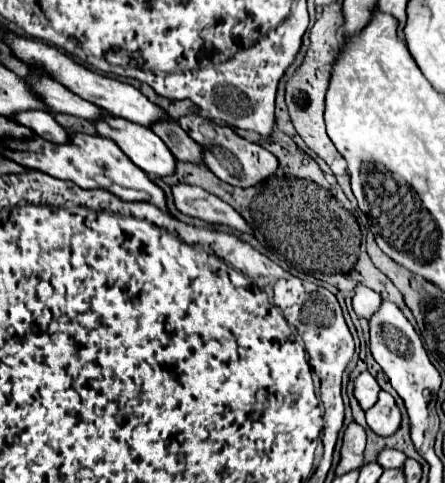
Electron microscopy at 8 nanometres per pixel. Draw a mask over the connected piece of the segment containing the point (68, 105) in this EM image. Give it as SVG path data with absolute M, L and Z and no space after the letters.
M28 76L28 82L44 98L44 102L50 106L52 114L58 114L58 112L72 114L72 116L84 118L88 122L96 122L96 120L108 116L108 112L104 112L104 108L90 104L88 100L76 96L72 90L64 88L62 84L54 82L54 80L38 80L34 76Z

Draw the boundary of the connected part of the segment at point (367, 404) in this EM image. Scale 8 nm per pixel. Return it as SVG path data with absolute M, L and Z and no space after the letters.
M362 372L354 384L354 396L360 402L360 408L362 410L372 408L378 400L378 394L380 394L380 386L374 380L374 376L370 372Z

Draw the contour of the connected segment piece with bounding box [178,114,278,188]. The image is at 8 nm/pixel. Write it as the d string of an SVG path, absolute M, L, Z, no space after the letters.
M190 114L190 116L182 116L178 120L178 124L188 132L190 138L194 138L198 144L202 144L206 148L204 152L204 162L206 166L224 182L228 182L230 186L238 186L238 188L250 188L256 186L260 180L266 180L268 176L272 176L278 170L278 160L272 152L264 150L258 144L252 144L244 138L240 138L232 128L228 126L218 126L208 118Z

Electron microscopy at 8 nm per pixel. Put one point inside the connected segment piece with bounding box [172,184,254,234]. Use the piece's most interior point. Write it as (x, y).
(190, 200)

